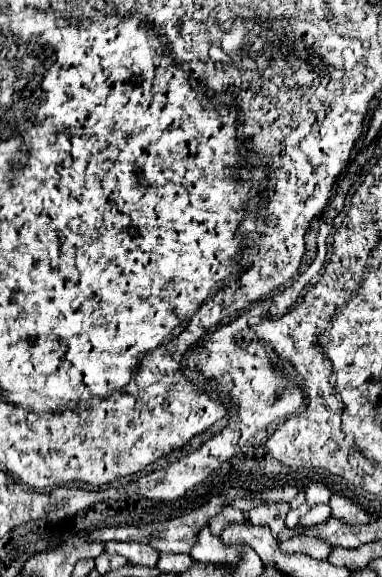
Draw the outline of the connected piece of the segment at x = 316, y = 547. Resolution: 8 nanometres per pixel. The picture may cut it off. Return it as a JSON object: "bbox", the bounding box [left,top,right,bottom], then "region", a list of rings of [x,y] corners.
{"bbox":[281,537,333,559],"region":[[[291,537],[281,543],[281,549],[285,553],[305,553],[313,559],[327,559],[333,551],[333,545],[319,537]]]}

